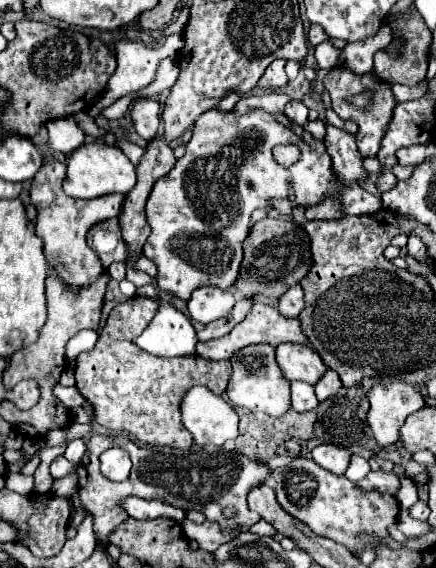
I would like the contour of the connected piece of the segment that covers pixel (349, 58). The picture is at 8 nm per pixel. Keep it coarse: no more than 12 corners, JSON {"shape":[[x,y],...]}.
{"shape":[[384,22],[376,36],[350,42],[338,64],[354,74],[374,68],[374,54],[392,42]]}

